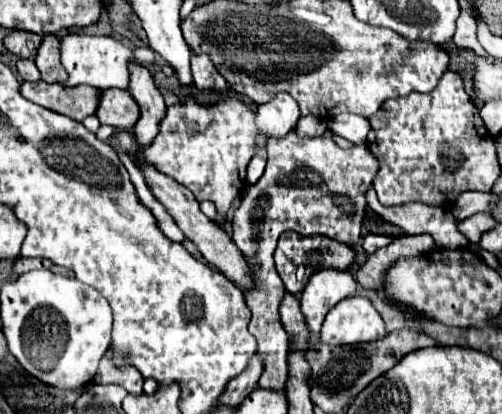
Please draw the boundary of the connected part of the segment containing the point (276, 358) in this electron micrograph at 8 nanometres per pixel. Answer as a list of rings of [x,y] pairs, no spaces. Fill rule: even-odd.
[[[295,127],[289,135],[283,139],[267,139],[267,167],[263,177],[249,187],[247,195],[243,197],[239,209],[233,215],[233,241],[239,247],[239,251],[245,255],[249,263],[249,273],[255,279],[255,289],[245,291],[245,301],[247,307],[251,309],[251,321],[249,321],[249,331],[257,339],[259,349],[257,353],[263,357],[265,371],[259,379],[259,387],[265,389],[275,389],[281,391],[285,389],[287,381],[287,347],[289,347],[289,337],[283,331],[283,325],[279,321],[279,303],[285,295],[285,287],[275,271],[273,251],[277,245],[277,239],[283,231],[297,231],[299,235],[325,235],[329,239],[353,245],[359,241],[361,225],[365,219],[365,209],[367,209],[367,187],[373,185],[373,179],[379,171],[377,159],[373,159],[371,151],[367,145],[355,145],[353,149],[341,149],[329,135],[321,137],[297,137]]]

